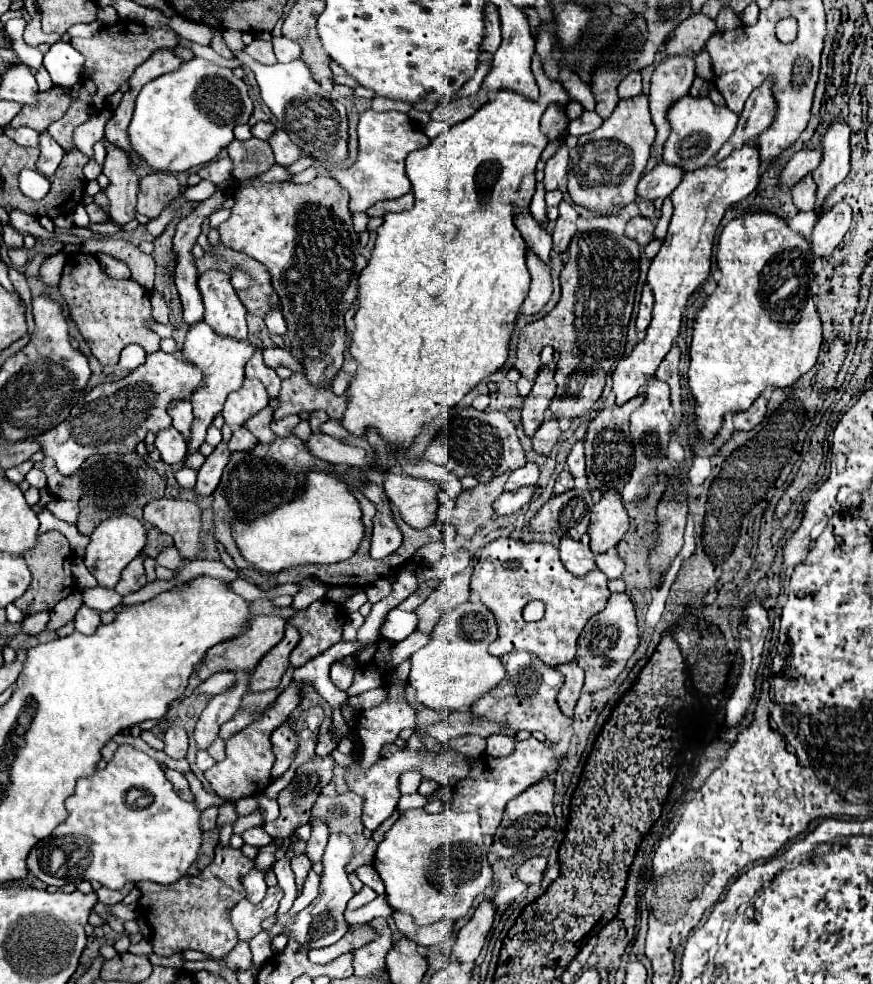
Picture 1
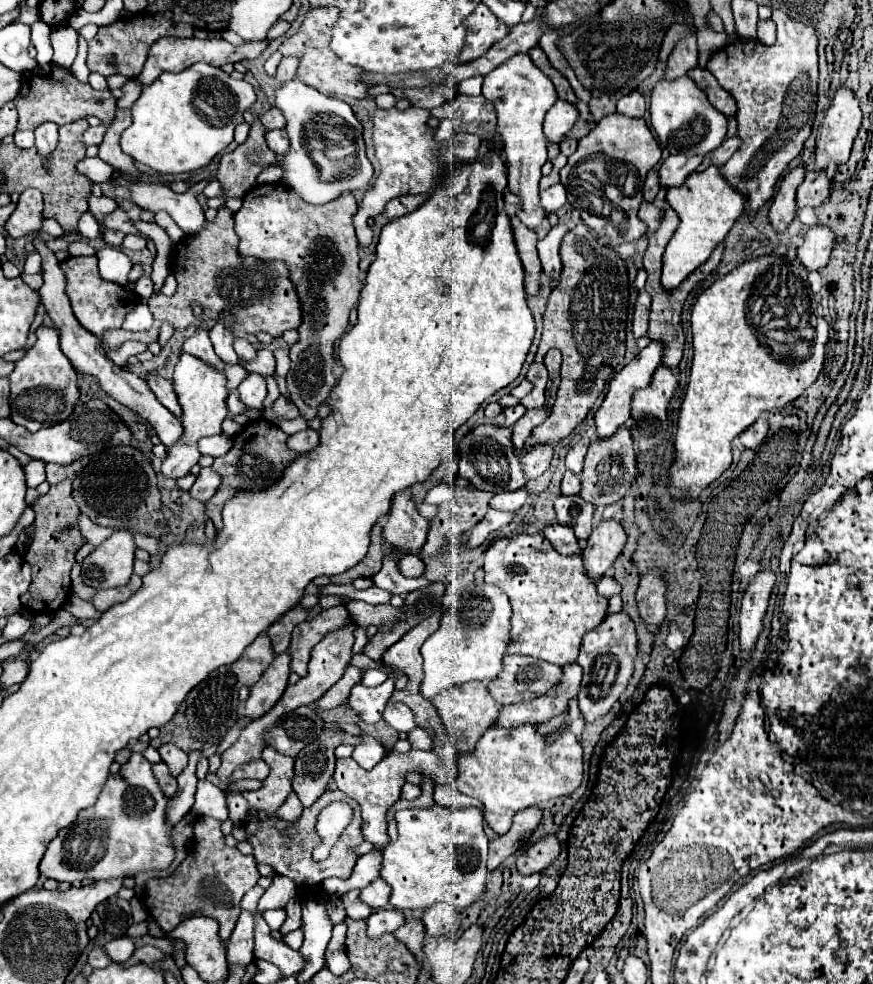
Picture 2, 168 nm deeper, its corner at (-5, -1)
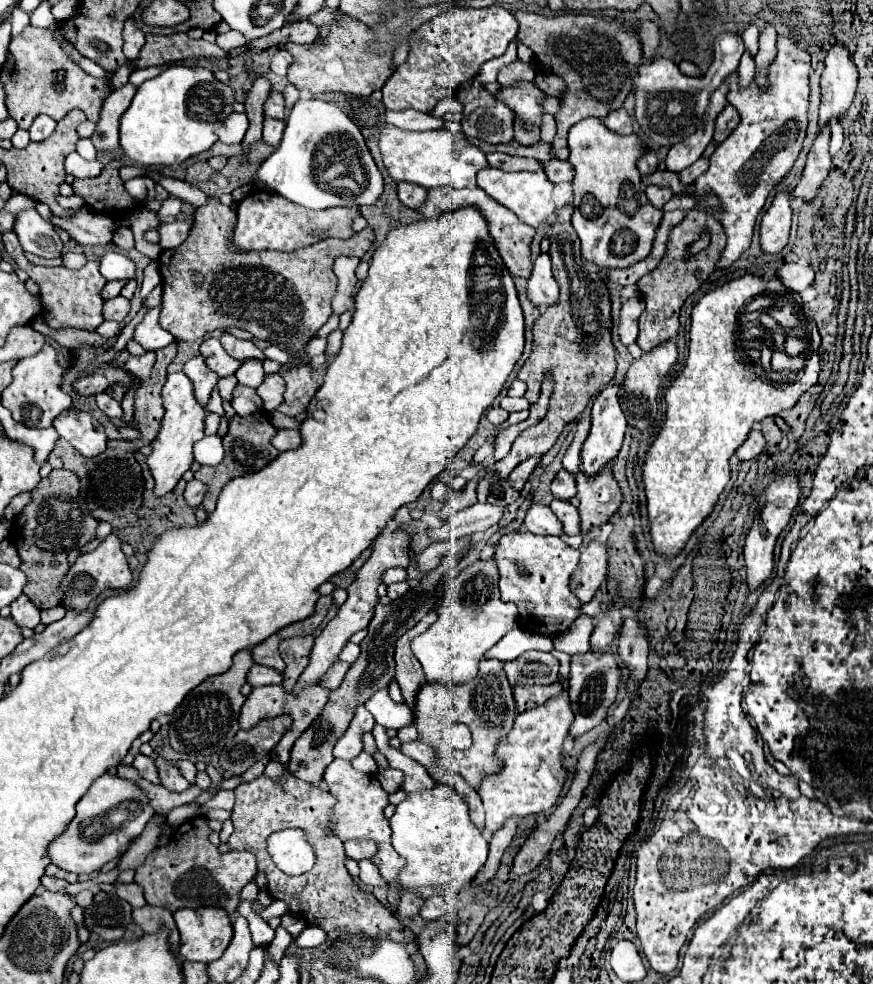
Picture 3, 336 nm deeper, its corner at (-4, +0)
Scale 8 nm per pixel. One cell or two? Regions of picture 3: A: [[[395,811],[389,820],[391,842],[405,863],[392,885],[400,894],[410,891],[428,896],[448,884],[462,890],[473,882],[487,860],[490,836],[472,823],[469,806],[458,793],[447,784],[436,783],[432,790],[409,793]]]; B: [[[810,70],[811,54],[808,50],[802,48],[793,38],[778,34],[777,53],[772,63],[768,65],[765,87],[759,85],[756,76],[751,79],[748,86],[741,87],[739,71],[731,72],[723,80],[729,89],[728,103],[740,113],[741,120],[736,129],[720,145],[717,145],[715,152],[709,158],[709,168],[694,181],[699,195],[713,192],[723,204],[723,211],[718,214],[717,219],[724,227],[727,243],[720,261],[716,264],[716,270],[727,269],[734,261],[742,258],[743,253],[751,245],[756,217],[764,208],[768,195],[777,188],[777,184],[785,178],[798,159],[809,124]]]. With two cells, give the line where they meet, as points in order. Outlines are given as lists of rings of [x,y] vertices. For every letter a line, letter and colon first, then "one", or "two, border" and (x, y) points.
A: one
B: one

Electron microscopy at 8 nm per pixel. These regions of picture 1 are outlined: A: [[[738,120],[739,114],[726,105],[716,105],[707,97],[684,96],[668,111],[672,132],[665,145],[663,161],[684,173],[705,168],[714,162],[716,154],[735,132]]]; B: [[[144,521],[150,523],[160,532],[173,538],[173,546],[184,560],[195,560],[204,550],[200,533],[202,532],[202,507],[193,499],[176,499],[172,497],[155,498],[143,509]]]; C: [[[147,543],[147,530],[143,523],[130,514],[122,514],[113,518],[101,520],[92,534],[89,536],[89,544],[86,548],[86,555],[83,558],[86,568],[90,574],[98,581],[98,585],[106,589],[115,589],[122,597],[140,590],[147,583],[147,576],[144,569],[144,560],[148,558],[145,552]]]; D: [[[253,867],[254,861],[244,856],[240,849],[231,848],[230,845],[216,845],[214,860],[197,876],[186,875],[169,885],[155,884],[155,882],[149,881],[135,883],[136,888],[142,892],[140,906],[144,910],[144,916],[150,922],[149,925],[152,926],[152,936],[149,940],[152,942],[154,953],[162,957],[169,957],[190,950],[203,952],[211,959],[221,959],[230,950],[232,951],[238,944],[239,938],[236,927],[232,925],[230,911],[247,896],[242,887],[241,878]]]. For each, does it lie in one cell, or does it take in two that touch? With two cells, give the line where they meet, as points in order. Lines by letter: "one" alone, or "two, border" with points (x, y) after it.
A: one
B: one
C: two, border (144, 551), (142, 550), (123, 569), (114, 586), (115, 588)
D: one

